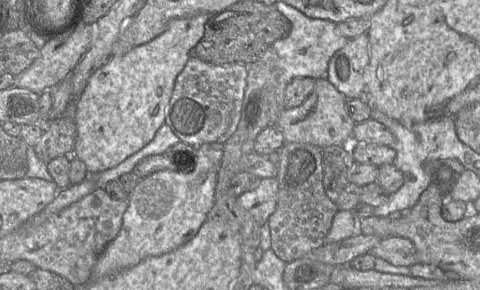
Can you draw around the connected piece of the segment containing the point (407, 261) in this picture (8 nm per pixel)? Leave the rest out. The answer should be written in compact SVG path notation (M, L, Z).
M405 237L383 239L371 249L370 253L376 258L382 258L395 266L411 267L419 263L414 243Z

